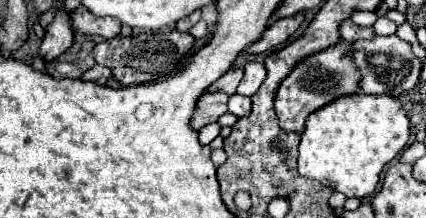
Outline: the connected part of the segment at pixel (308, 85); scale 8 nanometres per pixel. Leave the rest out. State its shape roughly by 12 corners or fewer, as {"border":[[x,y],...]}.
{"border":[[351,43],[315,53],[283,79],[281,129],[301,133],[309,113],[359,93]]}

